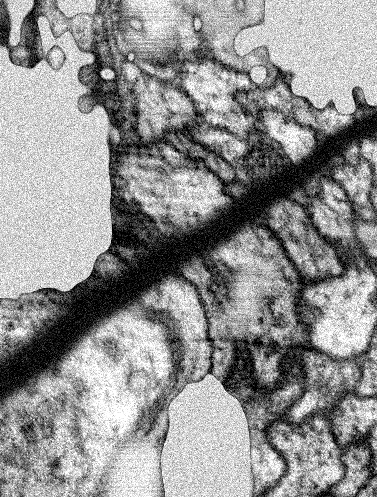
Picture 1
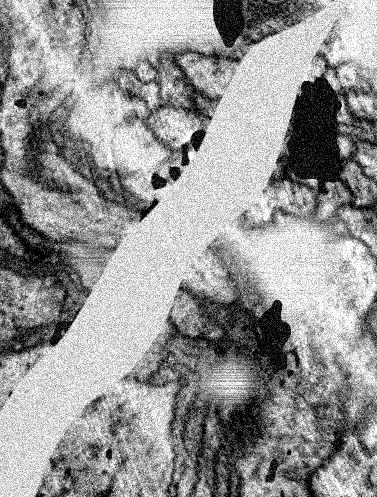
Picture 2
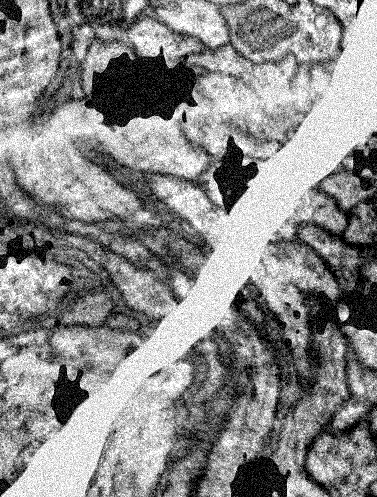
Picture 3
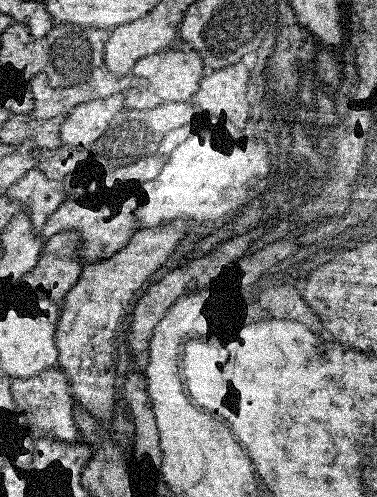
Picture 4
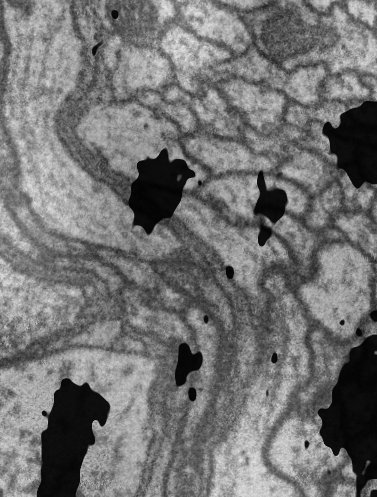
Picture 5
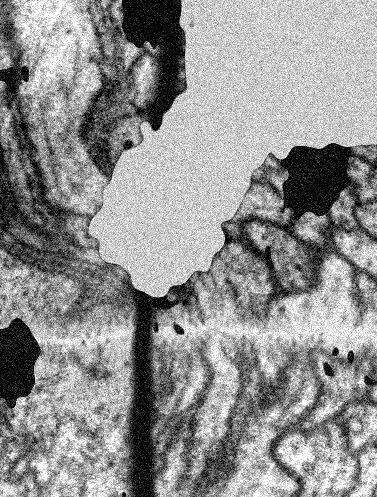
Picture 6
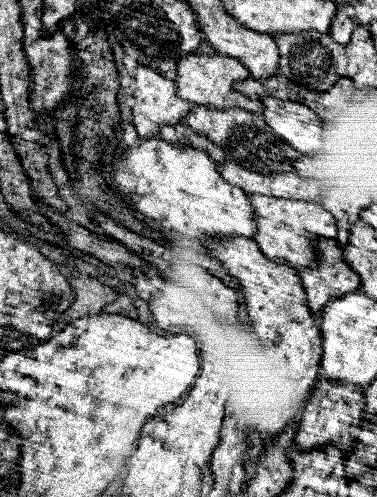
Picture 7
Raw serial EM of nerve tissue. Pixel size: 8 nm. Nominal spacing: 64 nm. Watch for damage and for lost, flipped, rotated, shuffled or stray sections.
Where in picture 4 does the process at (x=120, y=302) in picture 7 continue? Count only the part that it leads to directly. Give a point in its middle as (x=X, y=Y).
(x=253, y=313)

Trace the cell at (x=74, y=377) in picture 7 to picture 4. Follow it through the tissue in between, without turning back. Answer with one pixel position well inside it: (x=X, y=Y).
(x=302, y=419)

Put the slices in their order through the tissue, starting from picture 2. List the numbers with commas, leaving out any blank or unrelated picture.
2, 5, 3, 6, 1, 4, 7

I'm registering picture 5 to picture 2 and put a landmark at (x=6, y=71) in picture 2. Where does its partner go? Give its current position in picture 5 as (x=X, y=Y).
(x=4, y=66)

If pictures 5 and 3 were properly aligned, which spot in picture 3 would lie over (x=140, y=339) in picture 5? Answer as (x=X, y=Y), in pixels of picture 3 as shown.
(x=137, y=325)

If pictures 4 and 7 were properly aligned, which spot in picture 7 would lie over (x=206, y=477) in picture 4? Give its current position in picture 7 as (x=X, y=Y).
(x=170, y=477)

